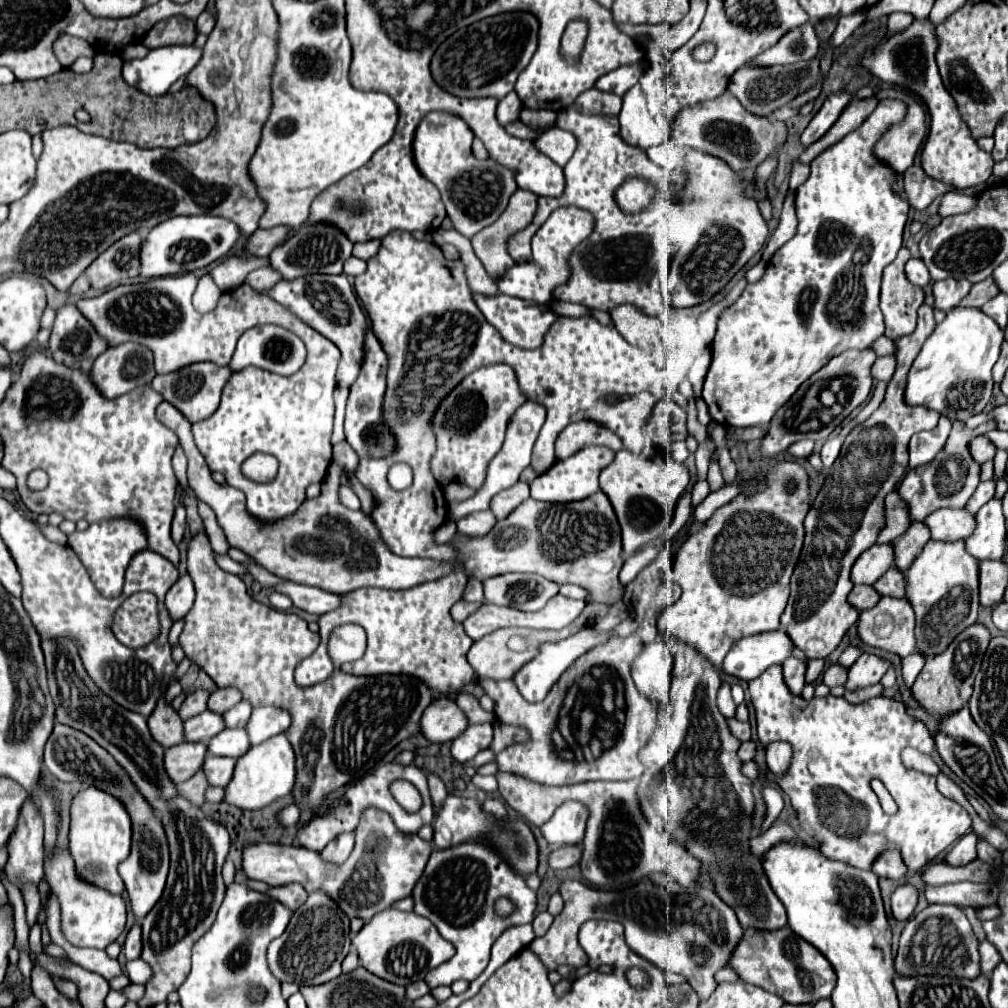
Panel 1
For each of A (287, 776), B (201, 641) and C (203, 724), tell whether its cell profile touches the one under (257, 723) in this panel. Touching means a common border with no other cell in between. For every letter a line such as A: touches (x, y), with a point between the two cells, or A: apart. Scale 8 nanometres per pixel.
A: touches (266, 740)
B: touches (278, 708)
C: apart

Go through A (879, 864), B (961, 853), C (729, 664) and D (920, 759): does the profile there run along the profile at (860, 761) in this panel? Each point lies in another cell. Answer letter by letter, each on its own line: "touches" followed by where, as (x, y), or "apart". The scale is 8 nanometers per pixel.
A: touches (890, 849)
B: touches (958, 839)
C: touches (764, 671)
D: touches (910, 767)

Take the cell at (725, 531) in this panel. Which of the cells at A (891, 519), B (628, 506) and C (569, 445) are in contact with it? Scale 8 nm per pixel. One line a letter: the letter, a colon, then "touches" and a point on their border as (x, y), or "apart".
A: apart
B: apart
C: apart

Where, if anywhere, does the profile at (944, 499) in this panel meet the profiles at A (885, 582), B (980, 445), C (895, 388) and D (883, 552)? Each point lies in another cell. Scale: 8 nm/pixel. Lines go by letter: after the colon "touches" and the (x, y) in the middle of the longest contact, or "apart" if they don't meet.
A: apart
B: touches (970, 451)
C: touches (902, 479)
D: apart

